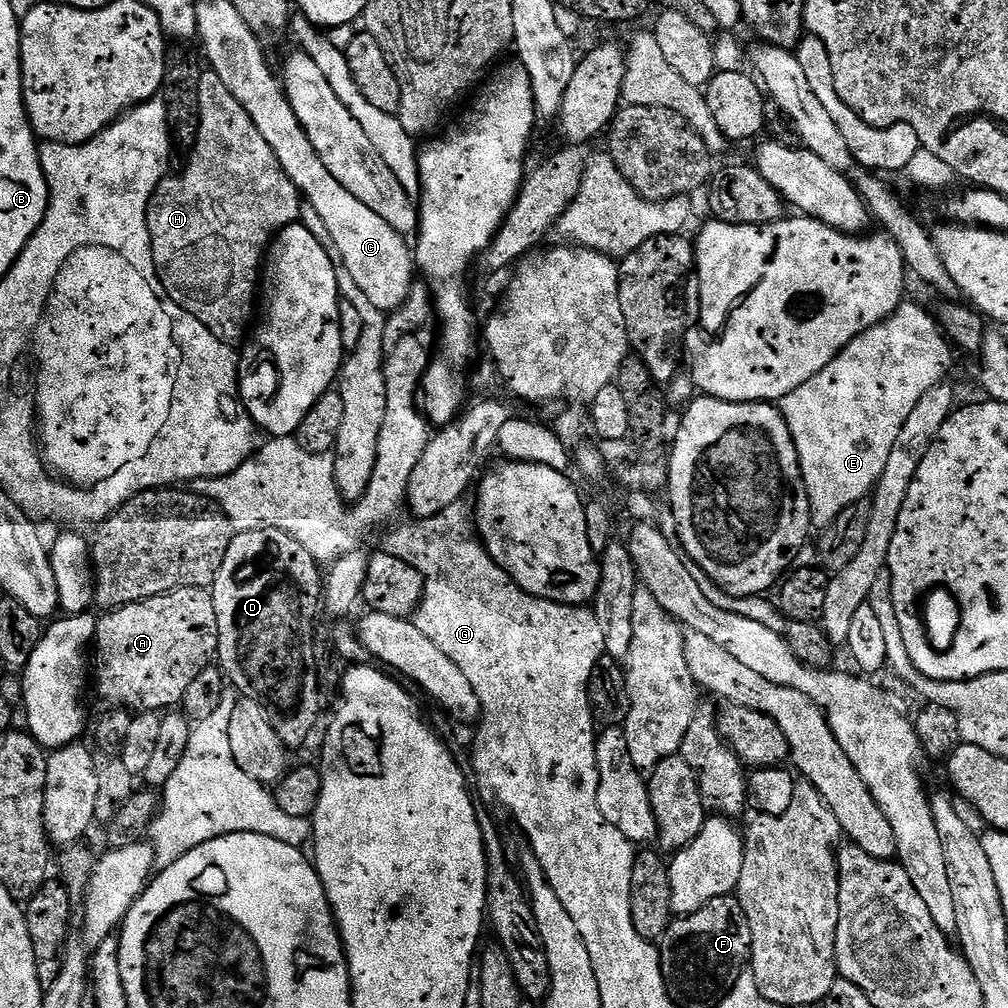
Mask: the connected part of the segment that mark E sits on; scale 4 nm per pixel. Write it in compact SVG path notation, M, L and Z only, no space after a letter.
M901 303L892 316L870 330L858 334L810 382L802 382L798 390L786 394L778 401L778 407L790 426L794 446L798 450L798 462L810 498L810 514L813 529L823 530L834 523L852 504L865 499L876 487L882 470L886 470L886 461L890 459L890 450L898 438L906 418L914 406L918 406L922 396L934 386L945 383L948 371L952 368L953 345L944 335L931 311L919 308L916 304Z

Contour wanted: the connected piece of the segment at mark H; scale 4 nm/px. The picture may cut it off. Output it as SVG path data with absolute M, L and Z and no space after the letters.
M211 70L201 71L200 85L198 86L198 106L200 107L200 129L196 135L196 146L191 149L189 155L192 157L189 158L188 165L184 168L184 176L176 177L175 174L165 176L164 181L160 183L158 190L153 194L148 207L150 246L154 254L156 273L168 297L178 306L182 306L182 310L189 316L193 316L195 320L207 326L225 344L235 345L236 340L241 339L240 341L243 341L245 339L244 331L247 330L248 323L250 323L249 328L253 323L252 307L255 306L256 300L258 304L258 289L262 284L262 265L266 260L268 246L276 239L276 235L283 228L300 220L302 197L294 186L294 182L290 182L290 178L286 178L274 150L270 150L270 142L266 142L266 138L262 138L262 134L258 132L258 126L254 126L250 114L246 114L246 110L242 110L242 102L238 102L238 98L234 98L234 94L230 94L229 88L222 82L222 78L218 78L216 72Z

